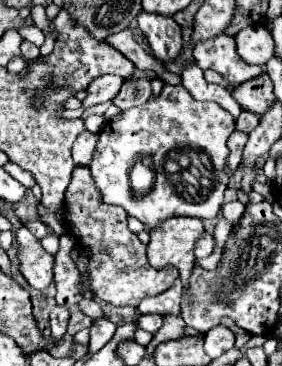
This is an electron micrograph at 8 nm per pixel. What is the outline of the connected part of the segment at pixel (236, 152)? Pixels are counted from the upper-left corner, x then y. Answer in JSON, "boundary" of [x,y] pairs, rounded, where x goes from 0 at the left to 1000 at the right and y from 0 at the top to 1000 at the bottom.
{"boundary":[[[830,355],[823,372],[809,377],[809,410],[816,410],[816,426],[809,426],[809,475],[816,481],[837,470],[837,459],[858,443],[858,404],[865,404],[872,383],[879,383],[879,366],[865,366],[851,355]]]}

